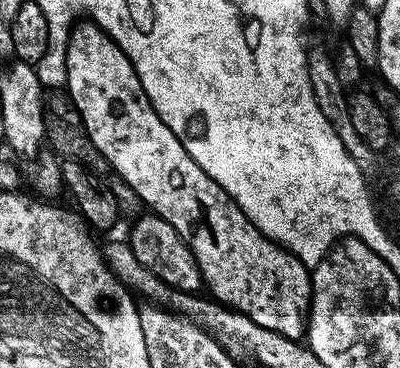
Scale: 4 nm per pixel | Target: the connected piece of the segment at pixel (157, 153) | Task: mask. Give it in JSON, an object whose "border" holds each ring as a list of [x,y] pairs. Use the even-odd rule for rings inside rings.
{"border":[[[83,20],[72,29],[65,51],[67,64],[66,93],[75,101],[75,107],[85,120],[85,128],[93,144],[109,160],[111,167],[137,192],[148,211],[160,214],[185,240],[191,255],[197,260],[199,271],[208,290],[223,305],[233,310],[240,310],[249,320],[281,332],[296,340],[305,334],[305,319],[311,305],[311,277],[303,261],[278,242],[265,237],[252,222],[241,212],[236,204],[221,187],[185,152],[181,140],[173,136],[171,129],[164,124],[161,116],[151,106],[141,88],[141,80],[123,49],[111,39],[102,28],[90,20]]]}

